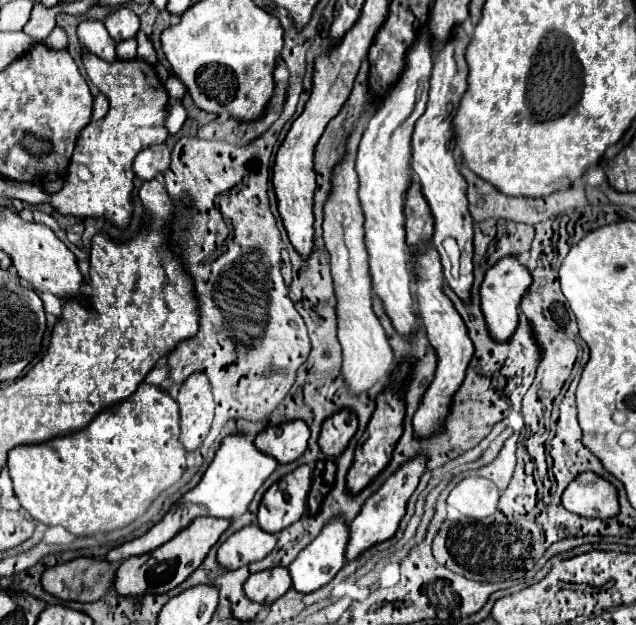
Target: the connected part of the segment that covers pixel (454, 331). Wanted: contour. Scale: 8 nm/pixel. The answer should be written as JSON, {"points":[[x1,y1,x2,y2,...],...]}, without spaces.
{"points":[[428,241,428,243,418,247,418,251,414,253,410,265,412,265,414,283,416,283,418,317,422,319,424,329,426,329,426,337,428,337,430,345,434,347,434,351,438,355,436,375,434,375,430,387,426,389,418,411,412,417,414,437,416,439,424,439,424,437,432,437,436,433,442,433,444,421,448,419,448,415,452,411,452,397,454,397,454,393,458,391,458,387,462,385,462,381,466,377,466,369,468,369,468,363,470,363,472,353,474,353,474,345,472,345,470,337,468,337,468,329,466,329,462,317,458,315,458,311,454,309,452,301,444,293,446,279,444,279,444,273,442,273,440,257,438,257,432,241]]}

